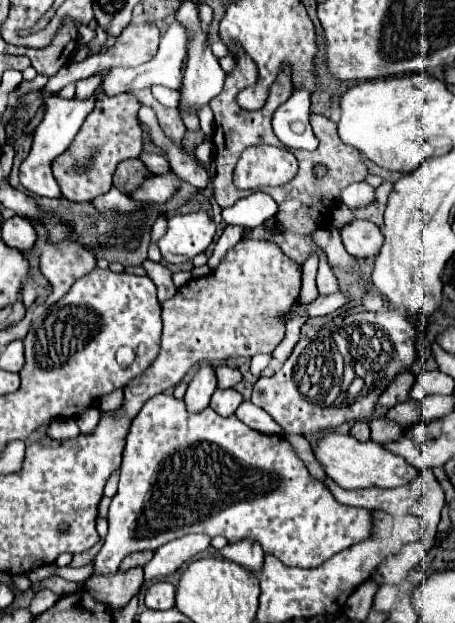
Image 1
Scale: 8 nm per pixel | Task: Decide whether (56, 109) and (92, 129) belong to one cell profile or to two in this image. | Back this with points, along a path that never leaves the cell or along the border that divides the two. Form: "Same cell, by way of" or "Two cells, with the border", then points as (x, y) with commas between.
Two cells, with the border (52, 169), (52, 163), (55, 161), (55, 158), (61, 156), (69, 148), (75, 136), (79, 133), (85, 118), (94, 108), (95, 96)

